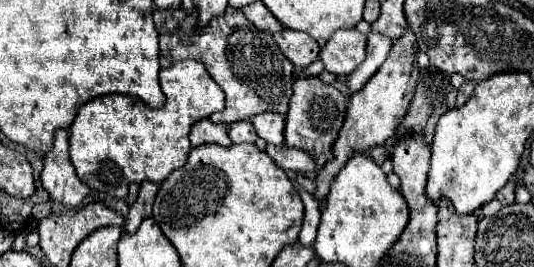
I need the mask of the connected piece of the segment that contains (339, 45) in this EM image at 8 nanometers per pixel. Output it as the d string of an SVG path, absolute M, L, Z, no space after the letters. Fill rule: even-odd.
M357 29L337 31L321 47L319 59L325 65L325 71L335 75L351 75L351 71L365 61L367 37Z

